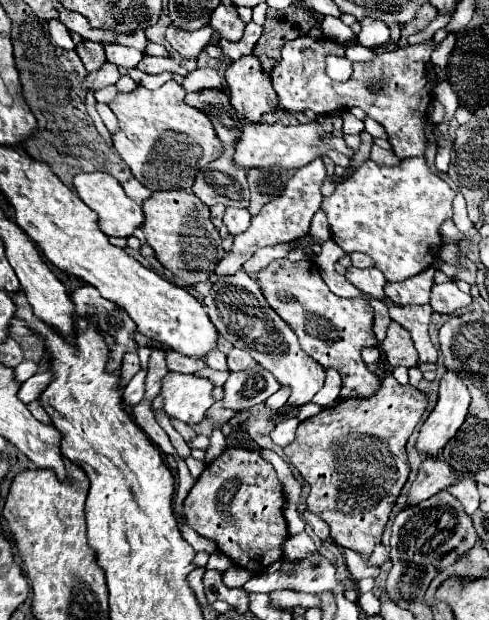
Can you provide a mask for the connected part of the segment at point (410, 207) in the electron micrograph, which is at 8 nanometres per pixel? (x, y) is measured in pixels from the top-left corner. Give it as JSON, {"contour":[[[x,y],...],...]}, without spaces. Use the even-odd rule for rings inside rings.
{"contour":[[[423,157],[403,159],[395,167],[381,167],[369,159],[361,167],[357,167],[349,179],[337,183],[331,197],[323,197],[321,209],[327,213],[333,241],[345,253],[365,253],[375,261],[375,267],[385,275],[387,281],[403,281],[435,263],[437,249],[441,245],[439,225],[445,219],[453,217],[453,197],[455,191],[427,167]]]}

